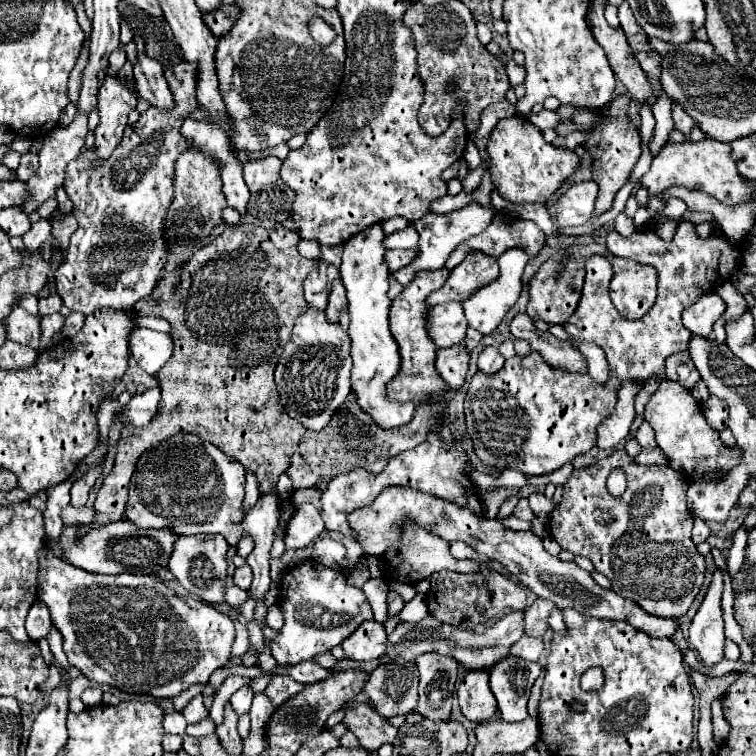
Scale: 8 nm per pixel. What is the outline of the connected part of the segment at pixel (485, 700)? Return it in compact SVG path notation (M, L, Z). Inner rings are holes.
M465 673L461 677L459 689L457 689L459 705L463 715L469 721L481 723L495 719L497 715L497 705L495 705L495 695L489 689L489 673Z

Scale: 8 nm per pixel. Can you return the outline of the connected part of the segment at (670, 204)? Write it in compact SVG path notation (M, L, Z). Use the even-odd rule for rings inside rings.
M673 197L673 199L667 201L667 207L665 207L663 215L667 215L667 217L681 217L685 211L687 211L687 205L683 205L681 199Z

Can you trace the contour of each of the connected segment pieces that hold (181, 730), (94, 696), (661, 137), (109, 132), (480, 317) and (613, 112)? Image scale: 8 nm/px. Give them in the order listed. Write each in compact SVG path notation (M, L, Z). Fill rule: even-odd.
M165 713L163 727L165 727L165 733L184 736L187 721L185 721L185 717L181 713Z
M89 687L89 689L85 689L83 695L81 695L81 701L85 703L85 707L101 705L101 699L103 699L103 689L101 689L101 687Z
M662 92L653 105L653 115L655 115L655 121L657 121L657 125L653 129L653 137L649 141L649 151L651 151L653 157L659 155L659 151L669 141L669 135L673 131L672 104L672 99L665 92Z
M105 75L99 87L99 125L95 127L95 153L97 161L111 157L121 143L127 115L137 107L137 91L133 77Z
M511 249L507 253L503 253L503 257L499 257L499 267L501 267L501 275L495 283L485 285L483 289L479 289L475 295L471 295L465 303L465 317L469 321L469 327L481 331L483 335L489 335L495 331L495 327L503 321L503 317L507 315L507 311L515 305L515 301L519 299L519 293L523 289L521 283L521 275L523 275L523 267L527 263L527 253L517 253L517 249Z
M617 95L609 105L607 105L607 113L599 111L599 121L597 125L592 127L588 140L583 145L586 151L591 153L593 157L593 181L599 185L599 197L595 201L595 211L593 217L603 215L605 211L609 211L613 207L613 199L615 193L627 183L631 169L635 167L637 159L641 157L641 135L639 129L635 125L631 125L629 117L627 117L627 109L629 109L631 97L629 95Z

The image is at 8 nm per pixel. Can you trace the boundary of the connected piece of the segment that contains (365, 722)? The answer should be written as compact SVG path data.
M349 703L343 707L343 711L345 711L343 723L349 727L349 731L353 731L359 737L365 749L377 751L381 745L387 745L387 743L393 745L397 737L397 729L389 725L389 721L385 721L371 707L361 703Z

